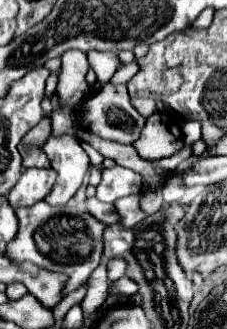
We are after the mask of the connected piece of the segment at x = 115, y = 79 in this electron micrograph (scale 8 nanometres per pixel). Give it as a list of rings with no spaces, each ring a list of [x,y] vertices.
[[[133,63],[133,65],[125,65],[125,67],[121,67],[121,69],[117,69],[117,73],[111,77],[111,83],[119,83],[119,81],[129,81],[133,75],[137,73],[137,65]]]

